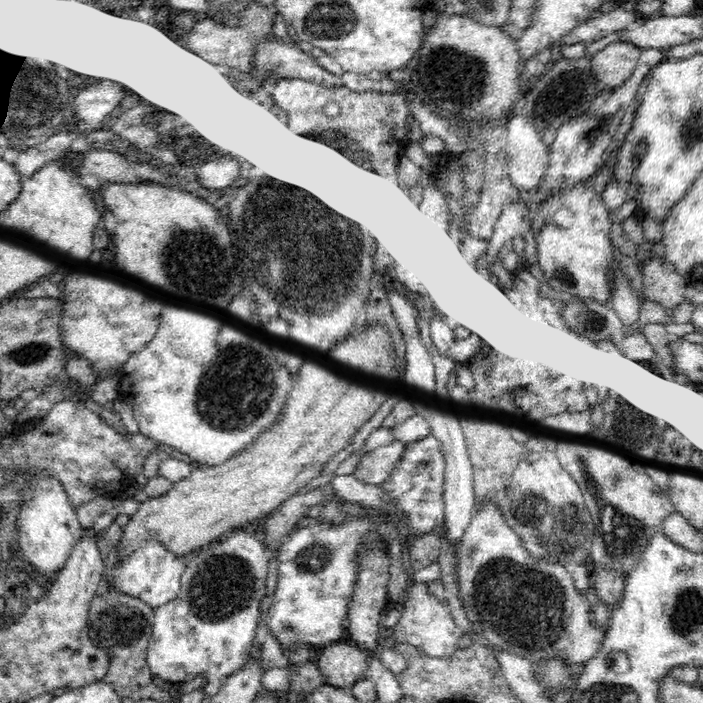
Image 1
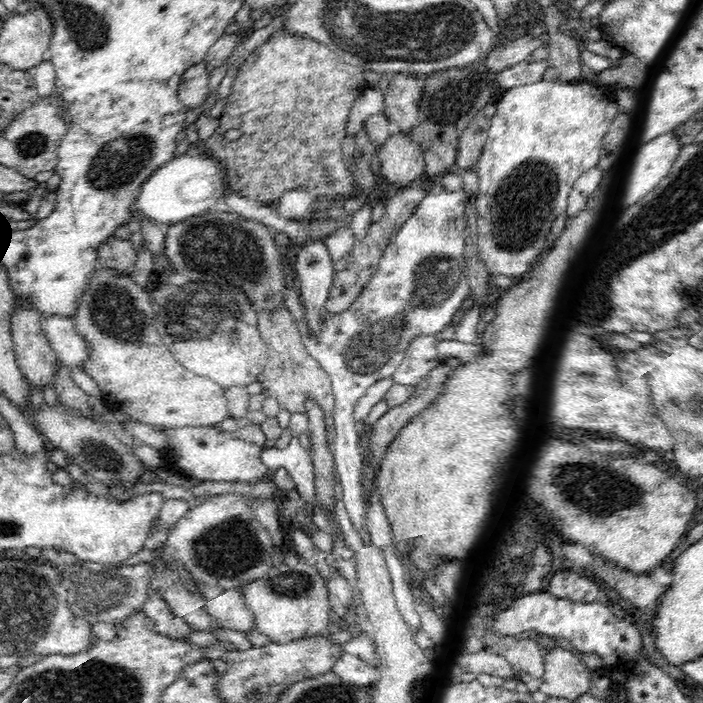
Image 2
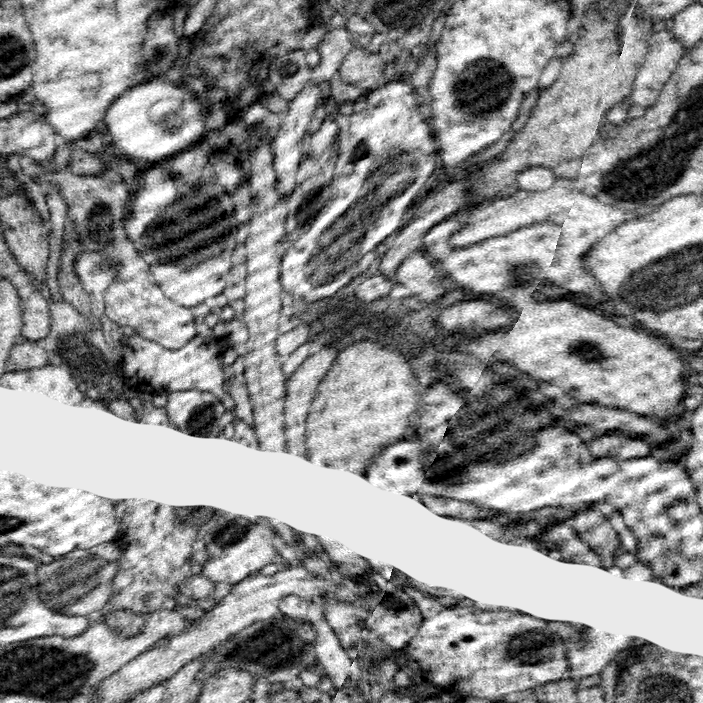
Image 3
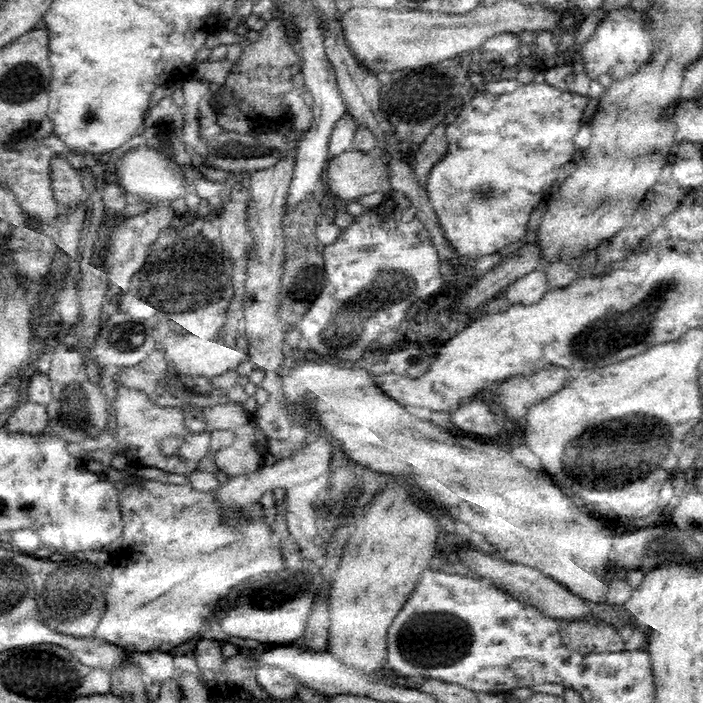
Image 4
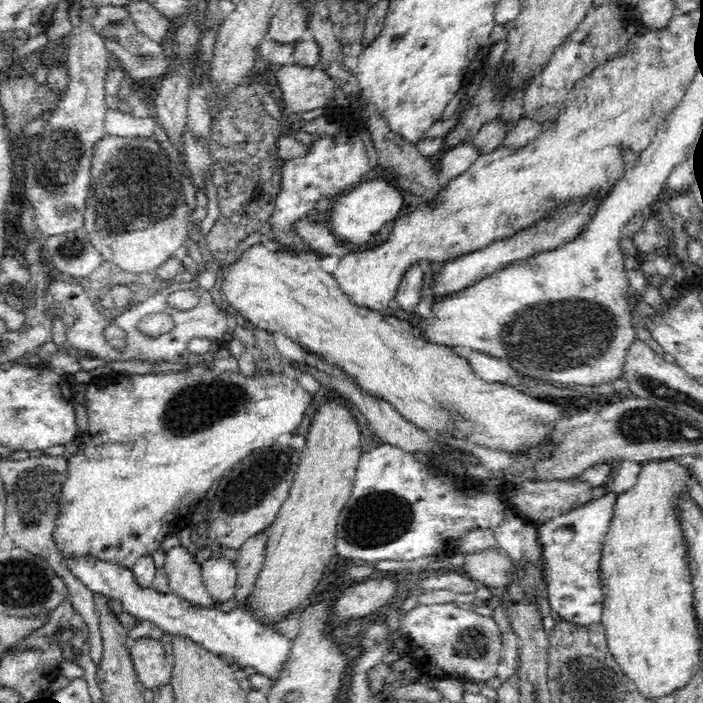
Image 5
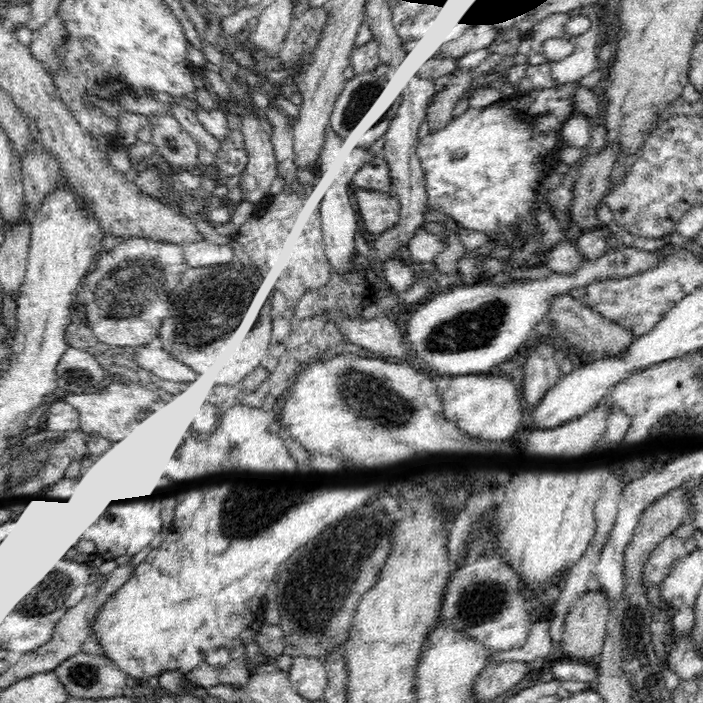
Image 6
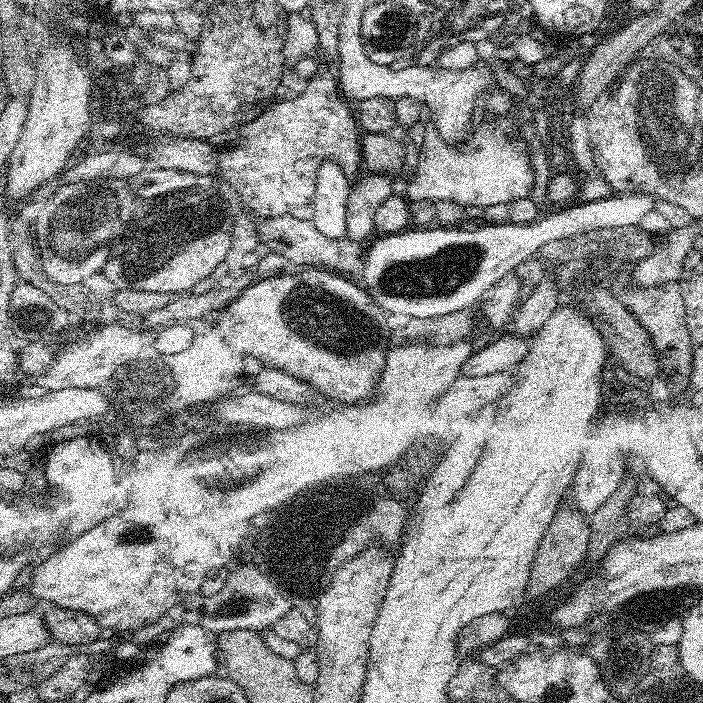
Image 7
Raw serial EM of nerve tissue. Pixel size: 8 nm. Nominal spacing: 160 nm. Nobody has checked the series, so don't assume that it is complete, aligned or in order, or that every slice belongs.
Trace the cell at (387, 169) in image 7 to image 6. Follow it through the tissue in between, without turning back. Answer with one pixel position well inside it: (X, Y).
(379, 210)

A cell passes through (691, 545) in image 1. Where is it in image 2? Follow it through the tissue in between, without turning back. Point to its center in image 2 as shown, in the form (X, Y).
(70, 346)

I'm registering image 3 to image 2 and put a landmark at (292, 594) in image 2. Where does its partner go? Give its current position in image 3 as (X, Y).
(220, 548)

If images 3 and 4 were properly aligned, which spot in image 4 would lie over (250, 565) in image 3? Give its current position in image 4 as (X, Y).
(253, 631)

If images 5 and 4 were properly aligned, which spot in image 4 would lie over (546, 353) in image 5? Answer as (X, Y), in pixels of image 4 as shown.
(599, 470)

